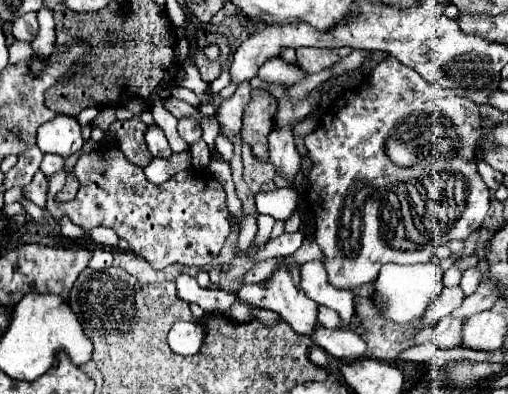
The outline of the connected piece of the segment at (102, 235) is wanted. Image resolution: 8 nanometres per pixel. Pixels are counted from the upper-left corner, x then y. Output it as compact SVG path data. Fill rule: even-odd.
M96 226L90 230L90 238L98 244L104 244L104 246L116 246L118 244L118 236L114 234L112 228L106 228L106 226Z

